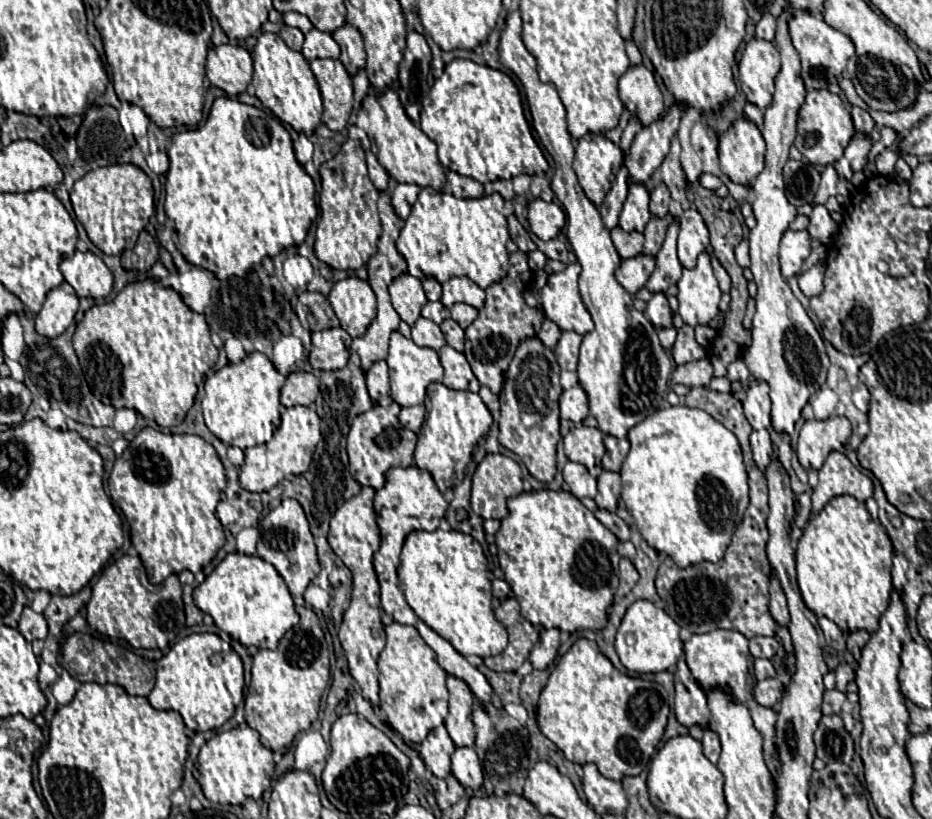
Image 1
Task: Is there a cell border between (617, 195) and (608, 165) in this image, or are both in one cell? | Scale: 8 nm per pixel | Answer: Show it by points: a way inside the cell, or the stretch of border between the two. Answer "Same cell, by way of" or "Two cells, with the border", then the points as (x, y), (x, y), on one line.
Two cells, with the border (599, 207), (602, 205), (606, 194), (611, 190), (616, 174), (624, 163)

